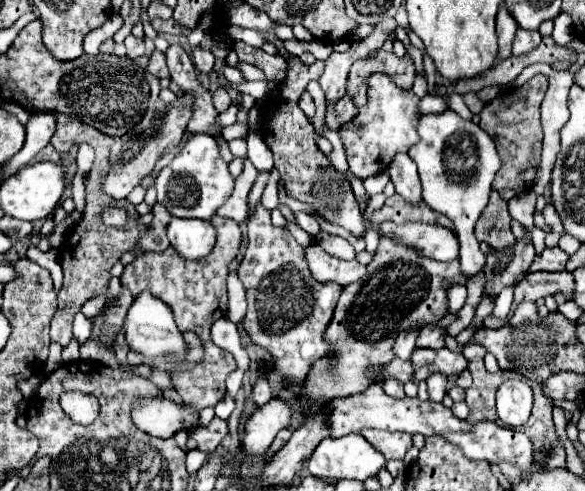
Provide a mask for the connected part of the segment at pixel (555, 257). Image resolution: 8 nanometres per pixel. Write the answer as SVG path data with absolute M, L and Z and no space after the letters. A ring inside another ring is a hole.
M554 247L554 249L544 249L544 253L540 257L534 259L529 269L522 275L522 279L526 274L536 271L564 271L566 269L566 263L568 263L568 255L560 249L560 247Z

